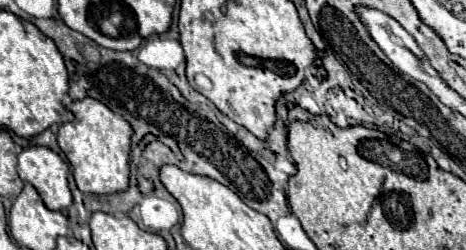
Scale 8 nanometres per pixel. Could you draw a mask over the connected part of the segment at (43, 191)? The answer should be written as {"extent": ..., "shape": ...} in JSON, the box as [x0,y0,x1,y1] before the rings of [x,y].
{"extent":[17,147,73,211],"shape":[[[27,147],[19,153],[17,163],[19,177],[31,183],[47,209],[51,211],[65,211],[73,197],[69,191],[69,165],[63,161],[59,153],[49,147]]]}

